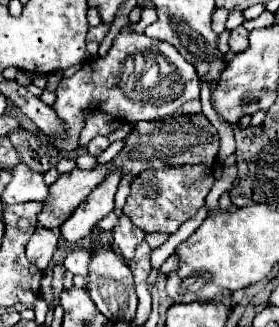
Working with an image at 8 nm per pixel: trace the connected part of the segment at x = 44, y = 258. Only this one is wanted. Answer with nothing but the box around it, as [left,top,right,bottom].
[26,226,58,270]

